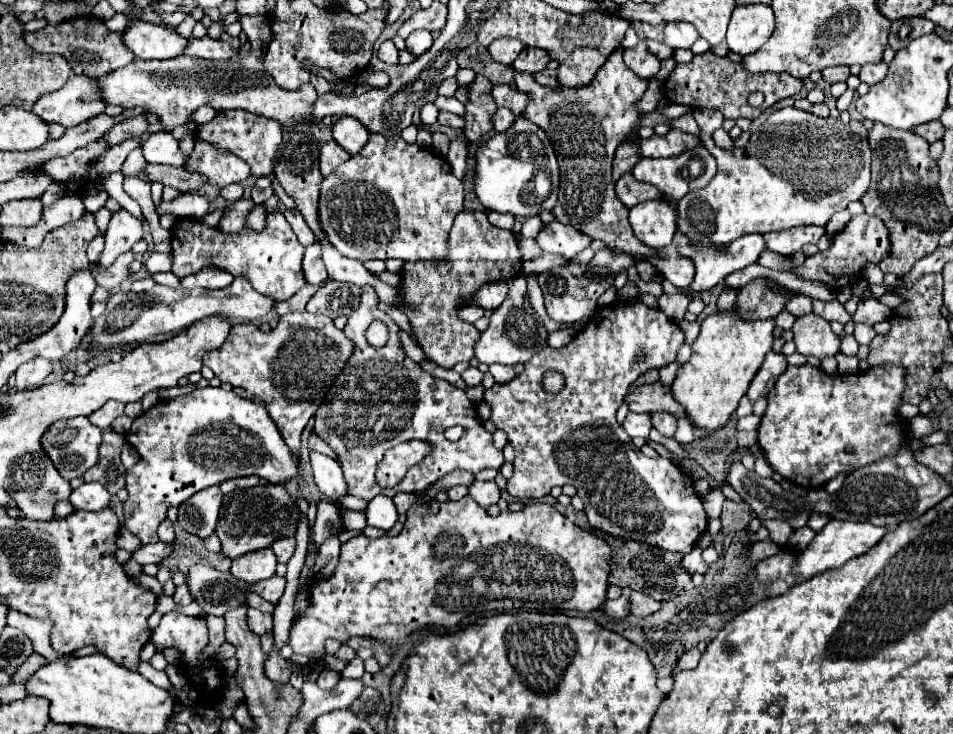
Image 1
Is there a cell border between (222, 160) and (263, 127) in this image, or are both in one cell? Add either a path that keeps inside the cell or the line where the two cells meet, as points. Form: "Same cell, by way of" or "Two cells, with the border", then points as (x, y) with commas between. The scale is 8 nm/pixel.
Two cells, with the border (196, 140), (209, 141), (214, 147), (220, 148), (222, 151), (231, 151), (244, 159), (250, 166), (252, 179)

